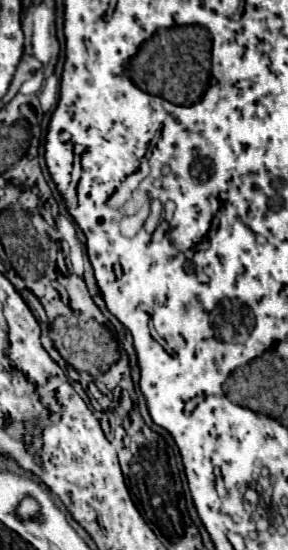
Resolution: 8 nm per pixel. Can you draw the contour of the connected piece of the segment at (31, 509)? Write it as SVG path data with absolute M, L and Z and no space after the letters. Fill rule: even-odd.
M25 498L25 502L21 502L21 506L19 506L17 512L23 518L33 518L33 516L37 516L39 506L37 506L37 502L33 502L33 498Z

